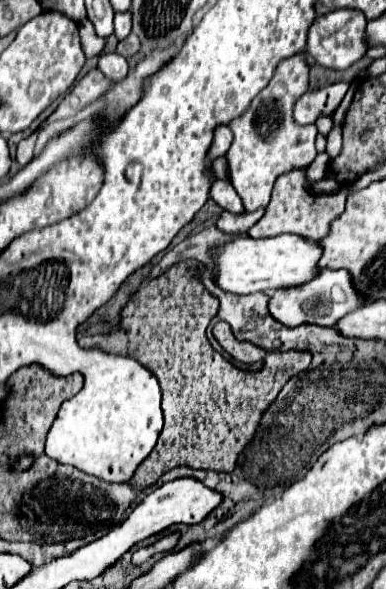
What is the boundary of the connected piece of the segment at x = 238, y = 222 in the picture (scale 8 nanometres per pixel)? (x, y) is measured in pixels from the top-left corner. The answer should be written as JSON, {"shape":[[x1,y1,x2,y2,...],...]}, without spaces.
{"shape":[[258,209,254,213,244,213,244,215,232,215,232,213,220,213,216,227,224,233,232,233,232,235,244,235,256,221,260,221,260,217,264,215,264,209]]}

